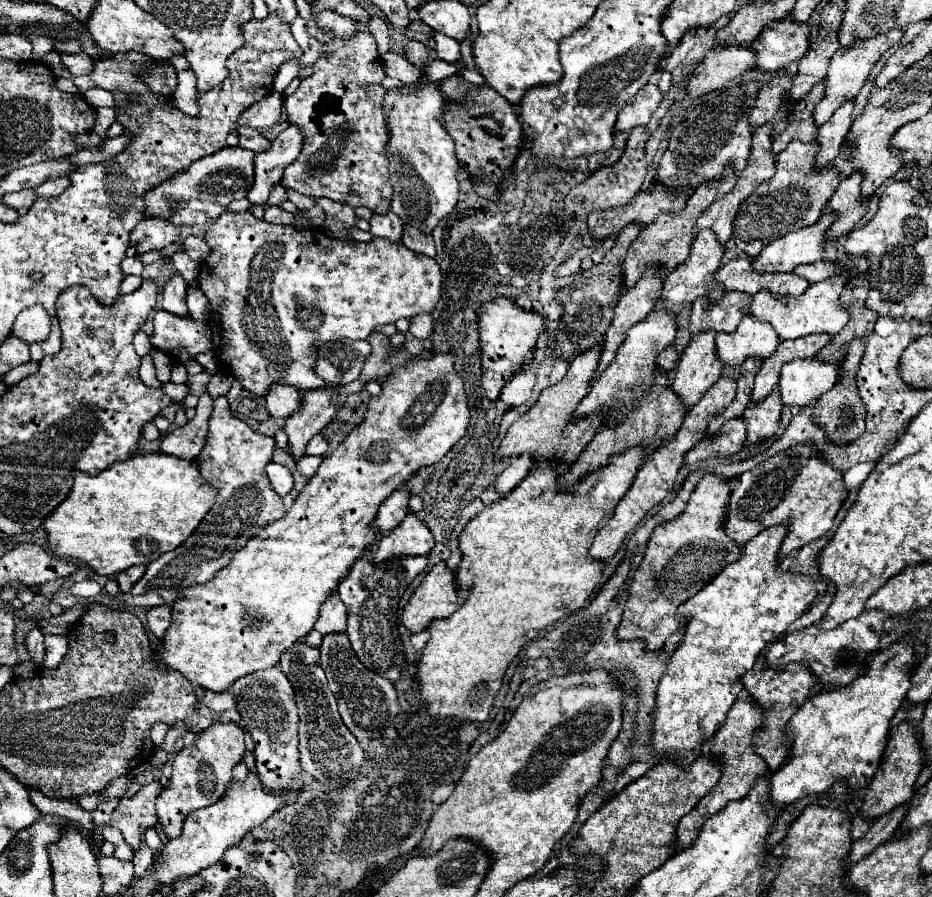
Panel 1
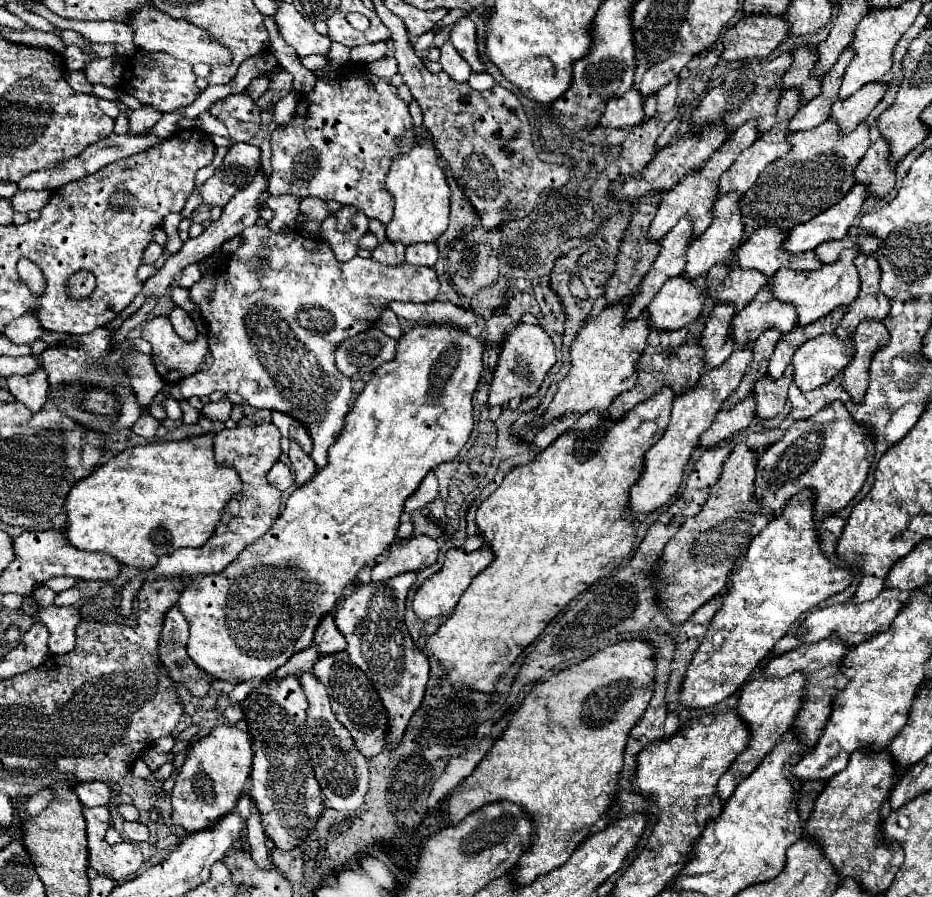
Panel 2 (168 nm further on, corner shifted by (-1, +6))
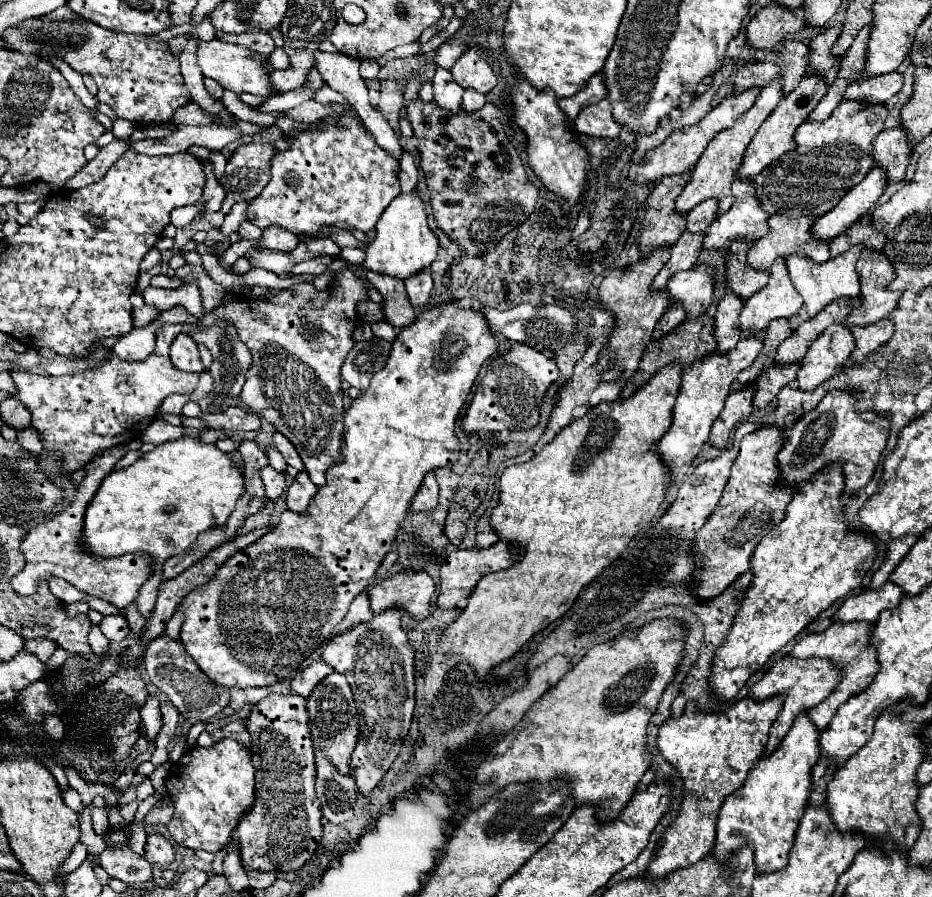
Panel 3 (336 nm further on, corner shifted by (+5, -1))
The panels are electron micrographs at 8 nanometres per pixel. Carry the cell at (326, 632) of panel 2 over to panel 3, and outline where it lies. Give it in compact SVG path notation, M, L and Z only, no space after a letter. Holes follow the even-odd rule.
M314 660L312 664L308 664L304 670L300 670L296 674L296 678L292 678L292 690L300 696L308 696L308 692L312 692L312 688L324 680L324 676L328 676L330 672L334 672L334 668L330 664L324 664L324 660Z

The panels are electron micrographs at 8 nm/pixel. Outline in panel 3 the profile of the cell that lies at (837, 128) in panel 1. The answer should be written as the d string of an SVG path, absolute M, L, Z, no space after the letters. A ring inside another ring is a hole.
M892 72L888 76L876 76L876 80L852 82L844 94L844 100L860 100L866 106L886 104L902 88L902 74Z

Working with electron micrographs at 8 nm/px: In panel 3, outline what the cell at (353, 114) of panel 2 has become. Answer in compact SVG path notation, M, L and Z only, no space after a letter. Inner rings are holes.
M330 104L328 108L340 116L340 126L324 120L320 128L292 136L290 148L272 156L272 178L262 194L252 200L248 222L258 228L278 224L292 234L308 232L312 236L324 224L370 232L380 212L400 194L400 162L376 144L374 134L354 110L344 104Z

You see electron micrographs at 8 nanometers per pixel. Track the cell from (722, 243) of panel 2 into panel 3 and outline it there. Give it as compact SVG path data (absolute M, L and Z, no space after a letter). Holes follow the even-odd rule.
M736 178L732 182L732 192L732 208L716 222L712 222L704 232L704 250L720 250L728 240L762 238L768 234L768 216L760 212L760 204L752 190L752 182Z

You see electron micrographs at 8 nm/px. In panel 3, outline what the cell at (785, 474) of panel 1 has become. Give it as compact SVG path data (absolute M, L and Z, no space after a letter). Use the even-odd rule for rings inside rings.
M832 390L828 392L822 402L804 414L786 436L784 446L776 454L782 484L788 488L796 488L800 484L800 476L816 474L828 464L840 464L844 470L844 492L858 492L862 490L880 460L882 450L886 448L888 438L888 420L880 418L876 412L858 414L854 408L854 398L848 392Z

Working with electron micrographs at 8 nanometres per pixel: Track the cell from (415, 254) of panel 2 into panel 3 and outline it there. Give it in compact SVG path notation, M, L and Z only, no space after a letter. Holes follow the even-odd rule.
M422 268L416 274L406 278L406 292L408 298L414 306L422 306L428 302L432 290L432 276L430 276L430 268Z

